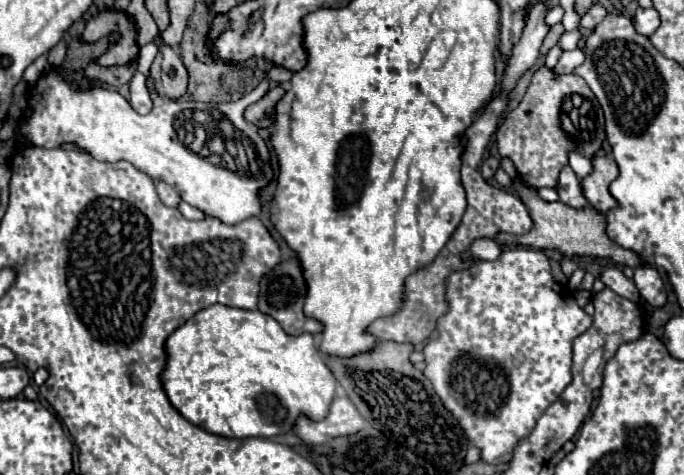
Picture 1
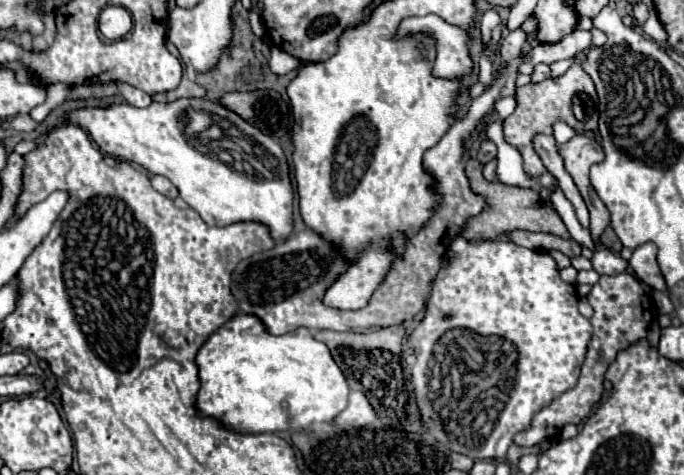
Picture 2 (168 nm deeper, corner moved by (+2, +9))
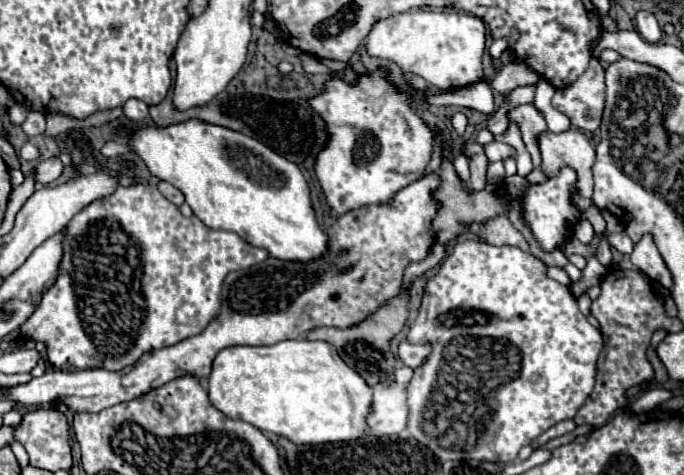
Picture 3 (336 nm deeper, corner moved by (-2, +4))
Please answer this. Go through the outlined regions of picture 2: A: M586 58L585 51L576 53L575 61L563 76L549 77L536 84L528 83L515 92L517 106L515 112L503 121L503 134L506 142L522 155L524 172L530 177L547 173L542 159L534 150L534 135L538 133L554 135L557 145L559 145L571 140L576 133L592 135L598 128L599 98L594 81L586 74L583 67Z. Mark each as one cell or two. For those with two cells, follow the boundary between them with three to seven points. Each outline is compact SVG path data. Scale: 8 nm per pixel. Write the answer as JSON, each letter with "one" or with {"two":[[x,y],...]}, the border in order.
{"A":{"two":[[577,132],[559,118],[551,126],[553,134]]}}

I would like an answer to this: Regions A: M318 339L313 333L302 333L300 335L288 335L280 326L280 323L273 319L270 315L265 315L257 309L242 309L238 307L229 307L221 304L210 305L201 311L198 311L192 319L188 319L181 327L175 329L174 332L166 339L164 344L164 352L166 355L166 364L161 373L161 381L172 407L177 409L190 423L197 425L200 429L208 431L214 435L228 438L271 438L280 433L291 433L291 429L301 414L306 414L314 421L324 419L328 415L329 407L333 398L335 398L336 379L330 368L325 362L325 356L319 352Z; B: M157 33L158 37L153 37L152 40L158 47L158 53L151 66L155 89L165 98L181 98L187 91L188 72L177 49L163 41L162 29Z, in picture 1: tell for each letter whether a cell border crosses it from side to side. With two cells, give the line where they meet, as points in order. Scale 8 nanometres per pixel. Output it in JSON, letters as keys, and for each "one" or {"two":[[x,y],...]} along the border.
{"A":"one","B":"one"}

